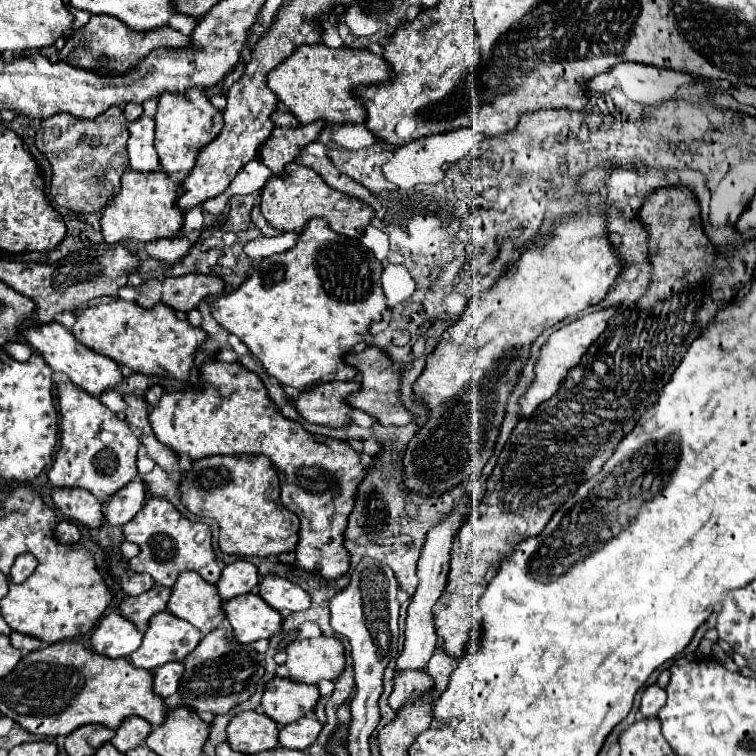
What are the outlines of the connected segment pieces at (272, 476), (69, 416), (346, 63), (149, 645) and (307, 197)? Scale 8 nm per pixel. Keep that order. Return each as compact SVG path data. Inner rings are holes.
M241 454L241 456L207 456L201 460L193 462L193 470L189 470L183 480L181 480L181 502L185 504L185 508L197 516L207 516L217 520L219 524L219 550L225 554L235 554L235 556L279 556L283 552L293 552L297 546L297 538L299 538L299 518L289 512L279 498L279 476L277 470L273 468L271 460L267 456L249 456L249 454Z
M71 382L59 384L59 410L61 410L59 452L55 454L49 470L53 488L83 488L97 500L107 502L117 490L127 486L137 476L137 450L139 438L131 432L125 420L119 420L97 398L87 396Z
M325 44L301 46L267 76L269 88L301 124L311 124L315 120L325 120L329 124L363 124L367 114L355 90L369 84L387 84L389 80L393 80L389 62L371 50L353 50L347 46L327 48Z
M157 612L149 620L149 630L145 632L143 644L131 656L135 668L155 670L167 662L181 662L185 656L197 648L201 640L201 632L173 616L171 612Z
M291 162L287 166L285 176L273 176L265 184L261 194L261 212L265 220L281 232L301 234L311 218L323 218L331 230L349 238L361 238L365 226L373 220L373 208L369 204L329 188L319 174L315 174L311 168L305 168L299 162Z

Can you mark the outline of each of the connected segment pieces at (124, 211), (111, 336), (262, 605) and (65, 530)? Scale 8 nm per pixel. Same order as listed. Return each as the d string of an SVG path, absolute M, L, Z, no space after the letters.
M127 170L121 178L121 192L103 208L101 234L105 242L113 244L119 240L151 242L179 234L183 228L185 212L179 208L177 198L183 194L183 186L169 178L167 172L135 172Z
M121 298L111 304L97 304L81 310L71 332L87 348L115 360L117 364L129 366L133 372L157 378L175 378L179 382L189 382L195 354L207 340L207 332L203 332L203 328L195 328L187 320L179 320L165 304L155 304L147 310Z
M249 592L227 600L223 602L223 610L241 644L251 644L261 638L269 640L281 632L281 616L257 594Z
M61 522L55 526L55 538L65 544L75 544L79 540L79 528L71 522Z

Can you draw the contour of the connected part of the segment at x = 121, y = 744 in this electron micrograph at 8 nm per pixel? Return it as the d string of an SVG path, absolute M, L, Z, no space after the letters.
M131 716L125 718L123 724L117 728L115 740L111 740L111 744L119 750L119 752L129 752L131 748L137 748L145 742L145 738L151 732L151 724L139 716Z

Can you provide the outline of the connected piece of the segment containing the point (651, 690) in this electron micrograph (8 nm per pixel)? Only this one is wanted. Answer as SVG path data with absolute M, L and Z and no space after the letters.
M657 684L653 686L647 686L645 694L643 694L643 700L641 700L641 714L645 718L655 718L657 712L663 708L667 696L665 696L665 690L659 688Z

